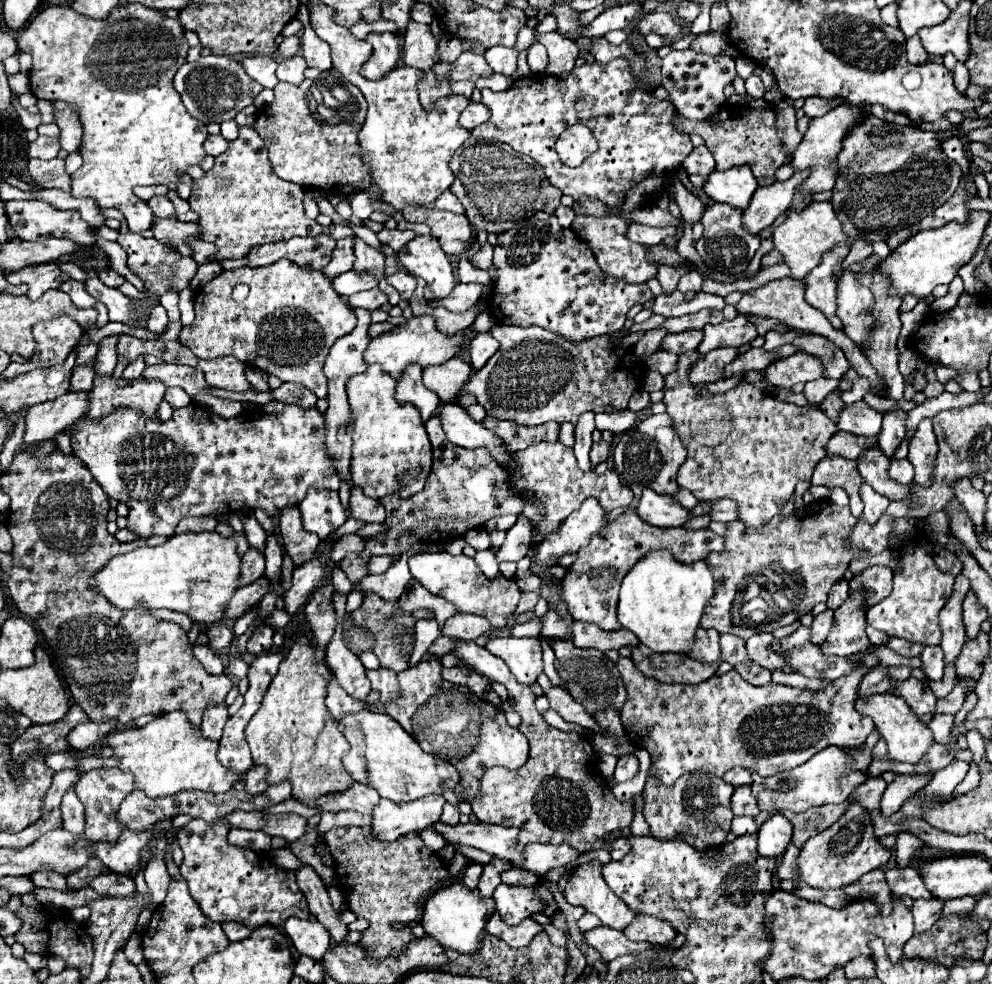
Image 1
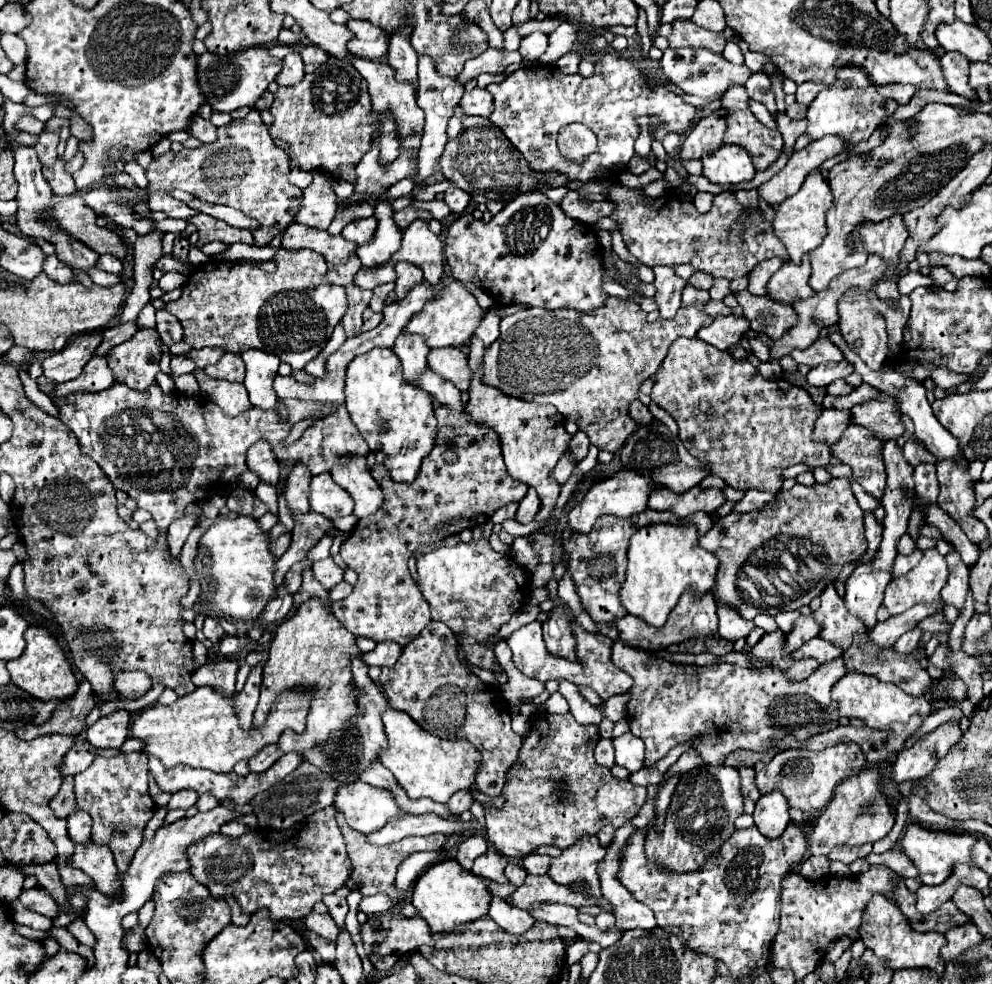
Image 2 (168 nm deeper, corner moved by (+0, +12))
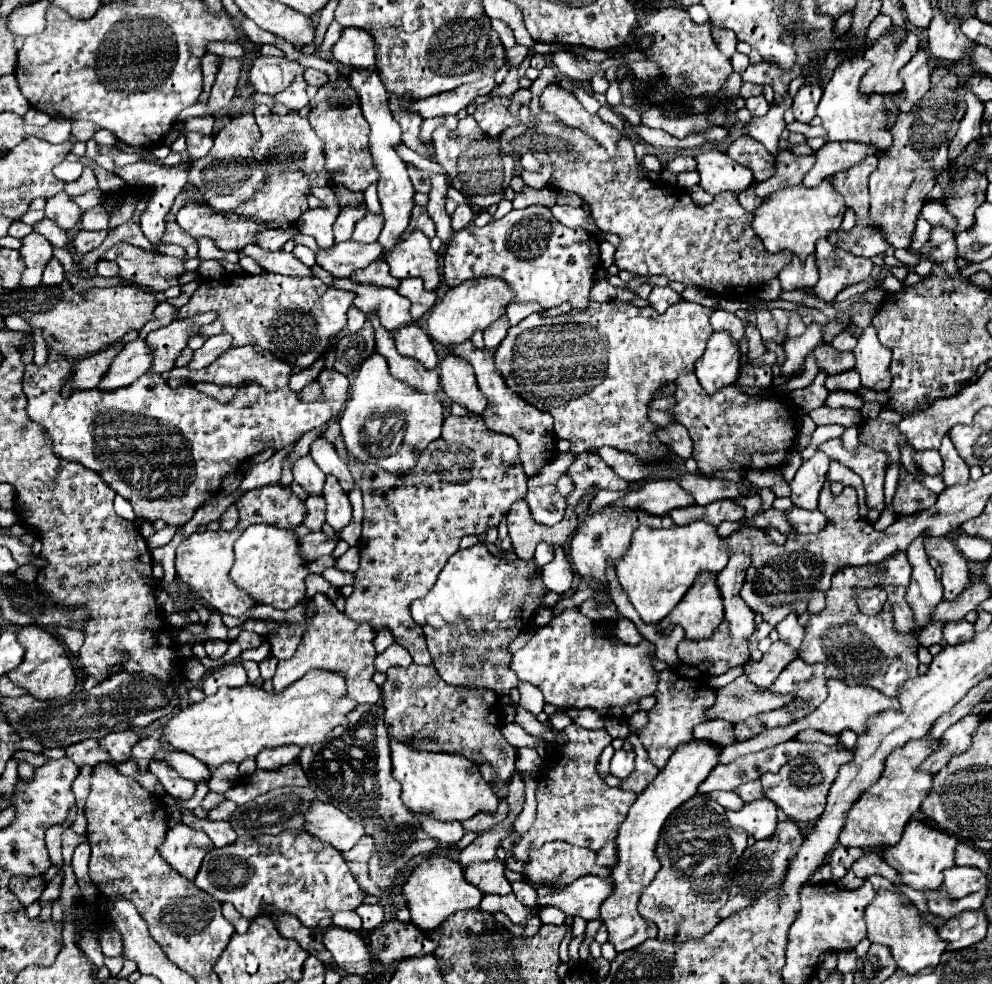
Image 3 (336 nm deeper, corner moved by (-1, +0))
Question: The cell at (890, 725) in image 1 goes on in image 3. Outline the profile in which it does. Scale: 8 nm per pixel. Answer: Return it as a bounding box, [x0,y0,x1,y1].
[793,680,891,736]

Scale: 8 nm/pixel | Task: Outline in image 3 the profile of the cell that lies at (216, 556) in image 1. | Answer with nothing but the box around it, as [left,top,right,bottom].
[231,524,307,610]

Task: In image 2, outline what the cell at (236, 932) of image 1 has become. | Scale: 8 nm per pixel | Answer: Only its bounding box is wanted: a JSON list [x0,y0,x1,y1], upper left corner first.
[226,896,250,926]

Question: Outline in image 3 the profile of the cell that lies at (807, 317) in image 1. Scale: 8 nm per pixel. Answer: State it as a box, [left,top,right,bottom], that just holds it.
[779,256,819,290]

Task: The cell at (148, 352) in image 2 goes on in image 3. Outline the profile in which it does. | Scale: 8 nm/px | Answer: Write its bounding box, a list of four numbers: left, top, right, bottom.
[147,312,217,372]

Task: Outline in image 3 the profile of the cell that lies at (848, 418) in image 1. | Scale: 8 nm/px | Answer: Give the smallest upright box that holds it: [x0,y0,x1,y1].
[791,452,829,510]

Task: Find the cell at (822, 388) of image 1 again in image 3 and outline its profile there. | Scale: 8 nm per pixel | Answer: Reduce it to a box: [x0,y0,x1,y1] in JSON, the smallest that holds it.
[827,370,861,392]

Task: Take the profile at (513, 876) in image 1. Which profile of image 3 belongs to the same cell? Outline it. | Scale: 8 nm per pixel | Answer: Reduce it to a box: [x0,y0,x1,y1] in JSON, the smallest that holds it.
[513,882,539,908]

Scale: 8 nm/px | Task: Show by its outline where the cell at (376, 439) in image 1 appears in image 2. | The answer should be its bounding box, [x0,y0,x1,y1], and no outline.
[346,348,438,484]

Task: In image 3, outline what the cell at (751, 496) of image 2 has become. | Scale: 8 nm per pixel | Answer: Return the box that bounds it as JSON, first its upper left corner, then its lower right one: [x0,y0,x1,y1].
[789,508,829,534]

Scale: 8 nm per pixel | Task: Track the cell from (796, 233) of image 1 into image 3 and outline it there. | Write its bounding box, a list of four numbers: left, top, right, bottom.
[753,180,847,260]

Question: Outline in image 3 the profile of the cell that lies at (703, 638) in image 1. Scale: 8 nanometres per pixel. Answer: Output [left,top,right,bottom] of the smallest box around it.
[661,572,723,640]

